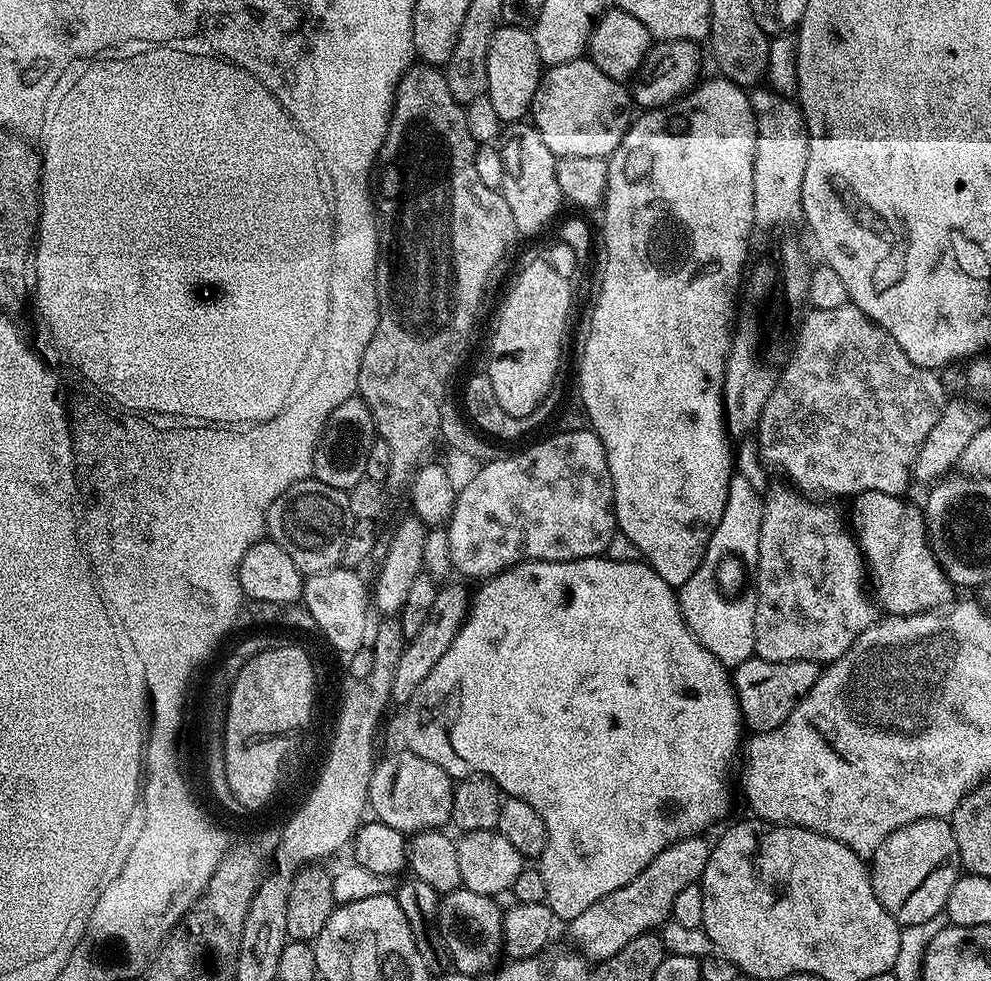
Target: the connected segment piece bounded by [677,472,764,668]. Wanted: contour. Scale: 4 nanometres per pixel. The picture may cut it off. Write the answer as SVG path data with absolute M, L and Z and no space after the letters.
M740 472L733 473L726 502L723 504L722 519L711 535L704 561L694 572L689 582L677 591L680 613L684 624L691 630L693 637L704 648L710 650L725 667L735 668L755 653L754 610L755 599L748 595L725 596L717 579L717 568L721 560L734 556L746 566L755 565L758 558L758 535L761 533L762 514L764 513L763 495L756 490L753 482Z

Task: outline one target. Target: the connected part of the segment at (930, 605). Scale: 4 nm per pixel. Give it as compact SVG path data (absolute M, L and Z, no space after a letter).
M862 492L851 501L856 511L856 528L860 531L858 543L870 573L870 588L875 603L893 616L930 612L954 600L954 586L946 578L928 544L928 531L924 525L921 505L911 504L904 499L903 495Z

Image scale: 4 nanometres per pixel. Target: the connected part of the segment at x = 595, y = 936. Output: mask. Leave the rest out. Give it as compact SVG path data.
M699 835L674 842L662 850L662 854L658 854L658 858L654 858L654 862L650 862L638 878L582 910L578 918L570 921L572 940L577 944L573 945L582 950L589 961L599 962L618 954L626 942L634 942L634 938L642 933L659 929L672 915L674 898L678 898L678 893L686 890L686 886L697 883L710 863L712 848L704 839L703 835Z

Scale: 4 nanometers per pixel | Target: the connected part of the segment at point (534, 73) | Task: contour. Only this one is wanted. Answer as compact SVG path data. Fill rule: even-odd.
M527 27L514 28L511 30L498 30L490 38L490 50L486 54L486 78L488 90L486 101L492 107L492 112L500 120L505 120L505 125L511 126L523 121L531 113L534 94L540 85L542 65L535 35Z

